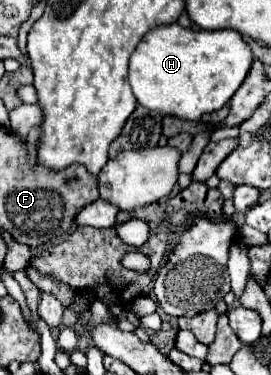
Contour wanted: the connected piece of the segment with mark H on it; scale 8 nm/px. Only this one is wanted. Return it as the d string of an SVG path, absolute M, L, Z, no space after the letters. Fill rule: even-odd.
M161 24L151 28L131 54L129 82L137 102L147 110L199 120L203 114L221 110L231 100L251 64L249 44L231 28L191 30L179 24Z

